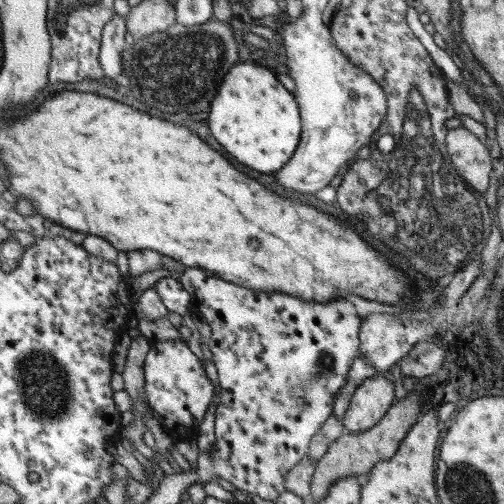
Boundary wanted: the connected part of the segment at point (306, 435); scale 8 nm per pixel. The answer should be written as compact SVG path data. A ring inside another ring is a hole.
M187 268L179 279L183 286L193 295L193 302L209 324L212 332L209 349L212 352L213 362L217 368L218 382L221 386L219 394L220 402L216 408L216 442L213 452L200 452L197 458L197 472L202 482L211 482L212 478L220 477L233 484L238 490L257 494L265 499L276 501L287 490L286 481L291 469L295 468L299 460L306 456L310 441L318 434L319 428L328 420L334 410L335 396L338 396L342 386L346 384L346 377L350 372L350 366L359 352L359 325L361 318L357 316L351 302L343 298L329 302L307 302L306 299L295 298L295 295L283 294L283 292L271 292L253 290L250 287L239 287L237 284L226 282L200 269Z

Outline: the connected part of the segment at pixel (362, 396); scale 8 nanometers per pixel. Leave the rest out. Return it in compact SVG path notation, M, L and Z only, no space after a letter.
M365 377L351 396L349 408L341 419L349 433L370 429L395 401L393 382L385 377Z

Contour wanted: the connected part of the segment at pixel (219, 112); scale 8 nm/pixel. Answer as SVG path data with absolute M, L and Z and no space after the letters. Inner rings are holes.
M260 61L237 63L226 74L223 90L211 106L211 130L239 162L260 173L279 172L294 156L301 134L295 95Z

